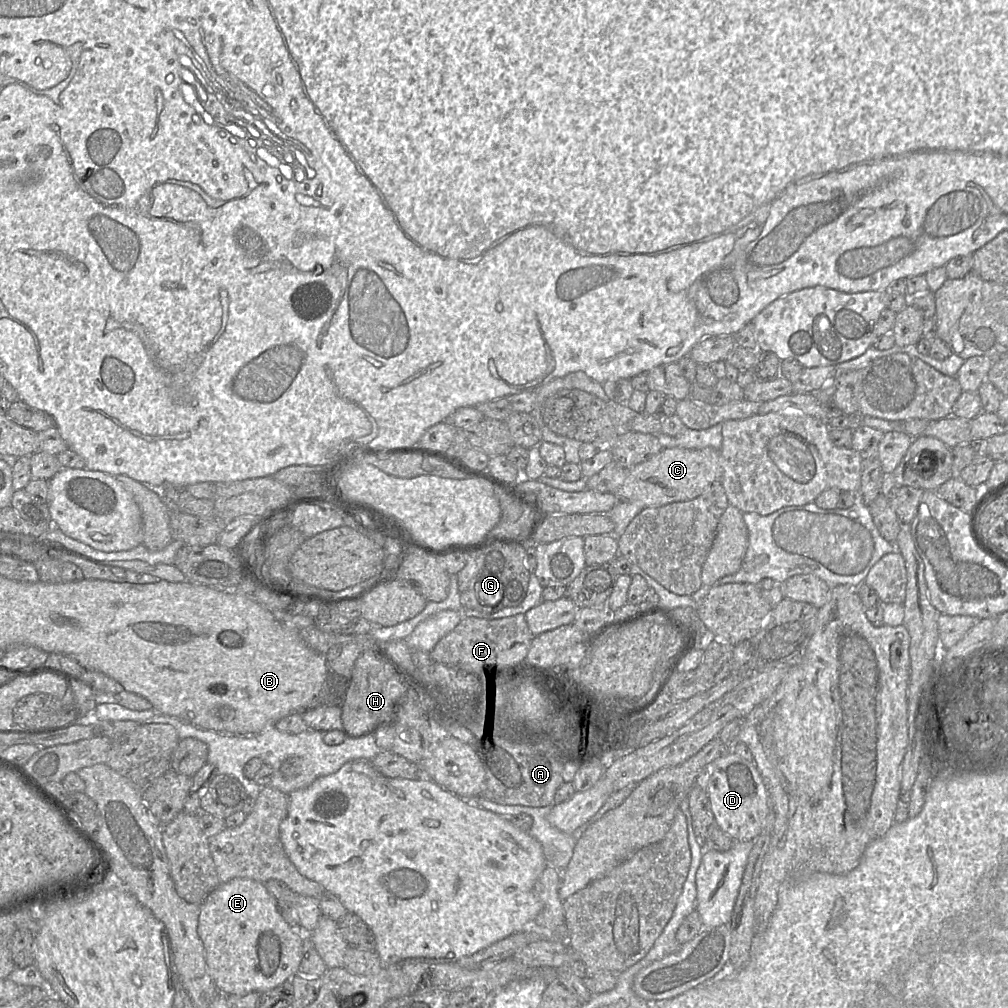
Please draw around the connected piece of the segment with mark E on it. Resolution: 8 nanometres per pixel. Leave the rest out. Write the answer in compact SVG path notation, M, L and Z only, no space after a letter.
M234 878L220 883L199 907L197 933L203 942L208 973L220 993L225 995L264 993L291 980L298 973L306 934L285 921L275 899L263 883L248 878Z

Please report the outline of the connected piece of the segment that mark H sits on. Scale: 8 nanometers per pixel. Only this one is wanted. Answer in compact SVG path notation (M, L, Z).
M374 650L362 654L355 664L353 679L344 702L343 730L347 736L360 737L375 733L381 724L392 723L398 705L409 687L403 674L395 675L393 663L389 659L379 657Z

